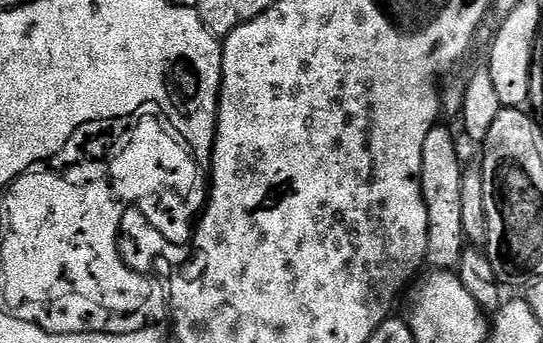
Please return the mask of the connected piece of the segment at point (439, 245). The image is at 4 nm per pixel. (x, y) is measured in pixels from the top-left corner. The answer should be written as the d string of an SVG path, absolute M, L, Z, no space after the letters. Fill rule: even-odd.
M437 126L426 134L426 142L422 146L422 174L420 175L420 185L422 186L422 198L426 202L426 246L428 254L427 263L436 270L456 270L460 267L460 259L466 247L465 234L462 224L462 180L465 165L460 164L460 152L456 149L456 140L452 137L452 132L443 126Z

